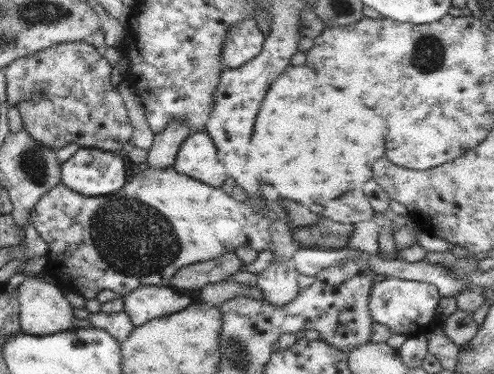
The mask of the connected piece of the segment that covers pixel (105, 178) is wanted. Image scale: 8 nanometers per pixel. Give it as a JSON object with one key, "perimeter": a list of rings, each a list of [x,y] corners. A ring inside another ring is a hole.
{"perimeter":[[[80,148],[61,163],[61,183],[85,197],[116,193],[126,182],[126,163],[115,152]]]}

